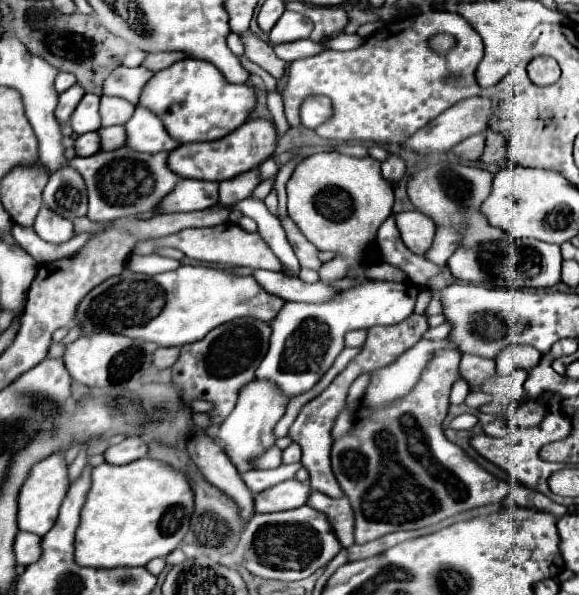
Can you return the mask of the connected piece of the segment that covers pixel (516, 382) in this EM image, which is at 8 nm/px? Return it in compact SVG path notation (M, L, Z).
M462 354L459 364L460 376L472 386L488 394L506 394L512 400L524 400L524 380L528 370L516 370L506 378L498 378L494 372L496 364L492 358L478 358L474 354Z

